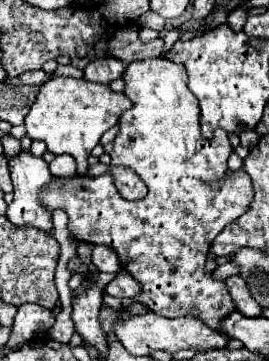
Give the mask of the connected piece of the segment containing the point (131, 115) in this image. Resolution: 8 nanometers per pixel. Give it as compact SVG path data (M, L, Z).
M165 56L133 60L125 72L125 94L133 106L119 118L119 134L113 140L111 164L131 168L149 188L147 196L135 202L125 200L115 188L113 176L103 174L97 178L73 176L53 178L47 190L41 194L41 202L47 208L63 208L69 216L69 230L75 240L87 244L105 244L119 254L121 266L141 282L143 292L137 296L139 302L149 306L155 314L175 318L191 314L203 320L213 330L219 330L221 318L235 310L235 304L225 288L225 282L217 282L205 272L205 260L213 238L239 214L243 214L253 198L253 186L247 172L237 170L227 174L227 158L231 144L225 130L215 130L213 138L207 140L199 132L199 100L189 92L187 68L177 62L169 62Z

